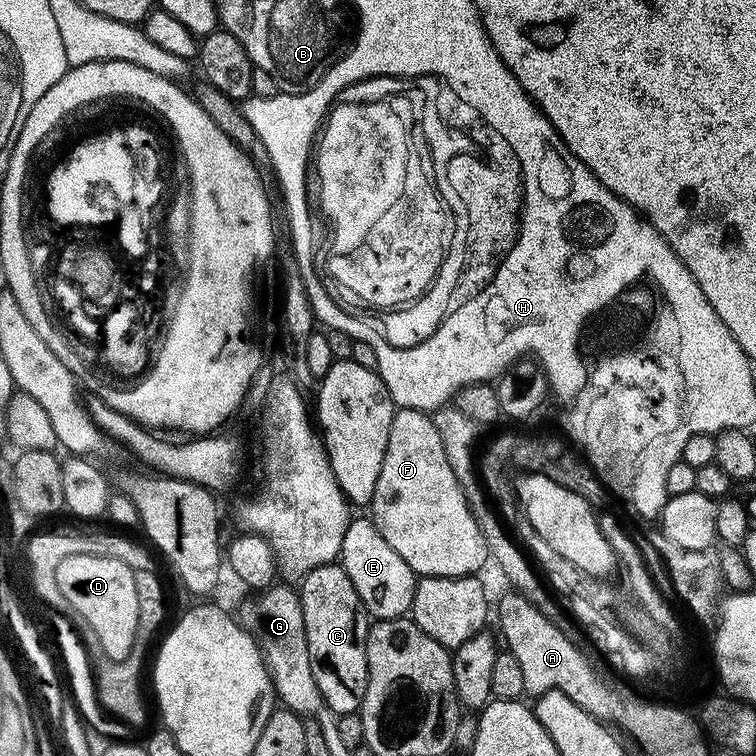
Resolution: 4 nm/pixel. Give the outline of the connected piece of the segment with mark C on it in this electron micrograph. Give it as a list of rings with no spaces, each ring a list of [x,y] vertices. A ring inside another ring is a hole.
[[[338,562],[323,564],[306,573],[299,581],[298,593],[314,682],[328,708],[338,717],[355,713],[366,694],[368,681],[368,611],[358,598],[358,590],[354,590],[354,582],[350,582],[350,574]]]

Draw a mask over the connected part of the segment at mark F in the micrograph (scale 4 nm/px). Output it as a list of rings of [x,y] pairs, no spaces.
[[[400,408],[392,413],[390,442],[370,511],[378,534],[398,550],[417,577],[470,576],[479,573],[484,560],[489,559],[476,513],[468,505],[458,478],[454,478],[450,462],[446,462],[442,438],[434,430],[431,415],[418,408]]]

